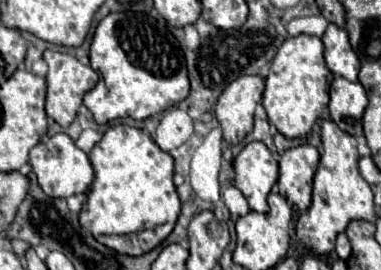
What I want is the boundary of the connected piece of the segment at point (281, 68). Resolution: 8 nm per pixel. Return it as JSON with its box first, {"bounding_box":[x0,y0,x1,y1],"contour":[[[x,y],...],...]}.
{"bounding_box":[263,35,329,139],"contour":[[[297,35],[289,37],[277,51],[269,75],[265,79],[263,107],[269,115],[269,123],[289,139],[305,137],[321,117],[329,103],[329,69],[323,59],[323,43],[319,37]]]}

